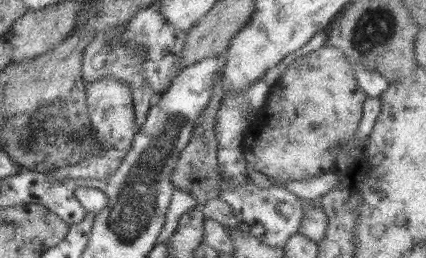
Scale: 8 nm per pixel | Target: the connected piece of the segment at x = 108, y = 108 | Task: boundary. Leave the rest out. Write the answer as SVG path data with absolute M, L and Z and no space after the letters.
M101 79L101 81L84 82L86 87L86 106L90 122L96 132L96 139L103 149L119 149L127 153L131 149L138 125L135 119L135 103L130 89L119 81Z

